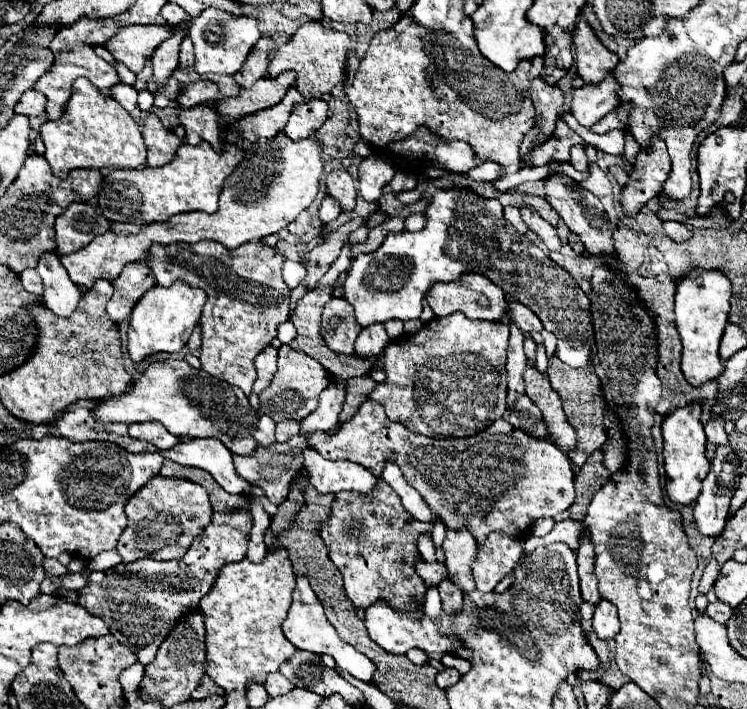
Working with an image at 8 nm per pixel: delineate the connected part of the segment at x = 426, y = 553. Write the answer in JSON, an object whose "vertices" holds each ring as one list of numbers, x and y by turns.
{"vertices":[[421,537,421,539,419,539,419,551,421,551,421,557,423,557,427,563,437,561,437,559,435,559,435,545,433,545,431,539]]}

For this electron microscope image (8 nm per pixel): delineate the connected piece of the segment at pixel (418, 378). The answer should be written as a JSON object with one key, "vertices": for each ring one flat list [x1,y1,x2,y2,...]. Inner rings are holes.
{"vertices":[[451,313,447,317,435,317,425,323,415,335,401,335,385,347,385,375,387,381,379,383,369,399,379,401,391,421,403,423,409,431,427,437,469,437,485,431,495,419,507,411,507,323,471,321,463,313]]}

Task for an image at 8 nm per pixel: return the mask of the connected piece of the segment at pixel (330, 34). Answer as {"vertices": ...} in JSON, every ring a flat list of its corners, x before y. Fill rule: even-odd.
{"vertices":[[307,21,297,29,297,33,289,39,287,45,283,45,283,47,279,47,275,51,275,55,273,55,271,63,269,63,269,77,277,77,283,71,295,71,297,73,297,89,303,93,303,97,305,99,321,97,321,95,329,93,337,85,337,77,347,77,347,59,349,59,347,45,351,45,351,41,353,41,351,35,345,33,345,31,329,29,319,21]]}

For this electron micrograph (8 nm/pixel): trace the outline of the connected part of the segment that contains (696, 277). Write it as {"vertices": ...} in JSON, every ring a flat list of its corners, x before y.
{"vertices":[[691,269,677,283,675,295,675,323,683,341,681,369,685,379,691,385,703,385,709,379,715,379,723,371,723,359,719,355,719,343,727,325,731,303,731,279,725,271,703,271]]}

